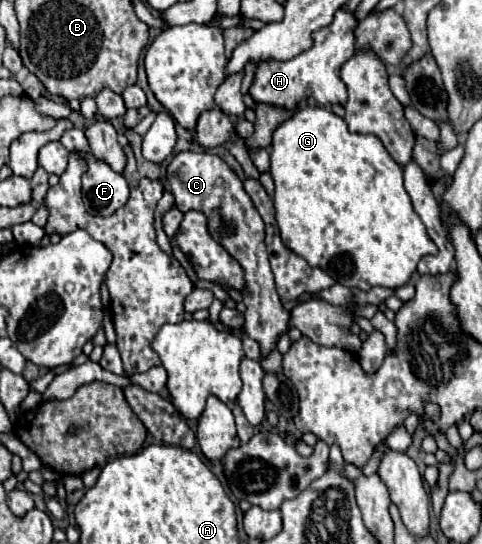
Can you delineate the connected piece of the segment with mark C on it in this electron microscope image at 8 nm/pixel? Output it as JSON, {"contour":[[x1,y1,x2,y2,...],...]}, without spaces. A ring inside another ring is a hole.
{"contour":[[177,153,167,167,167,179,171,191,175,195,175,207,185,211,197,209,203,211,209,219,209,231,213,237,241,263,245,269,247,287,241,291,243,303,247,305,245,311,245,333,261,345,261,353,267,355,277,345,277,337,287,331,289,313,283,309,279,295,275,291,271,265,267,259,265,247,265,223,257,213,253,201,243,189,241,179,237,173,217,155,211,153]]}

